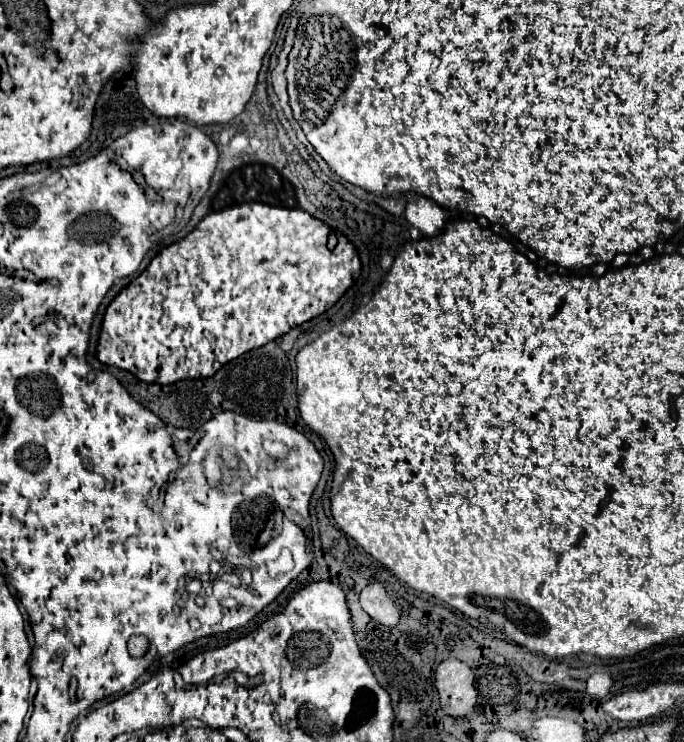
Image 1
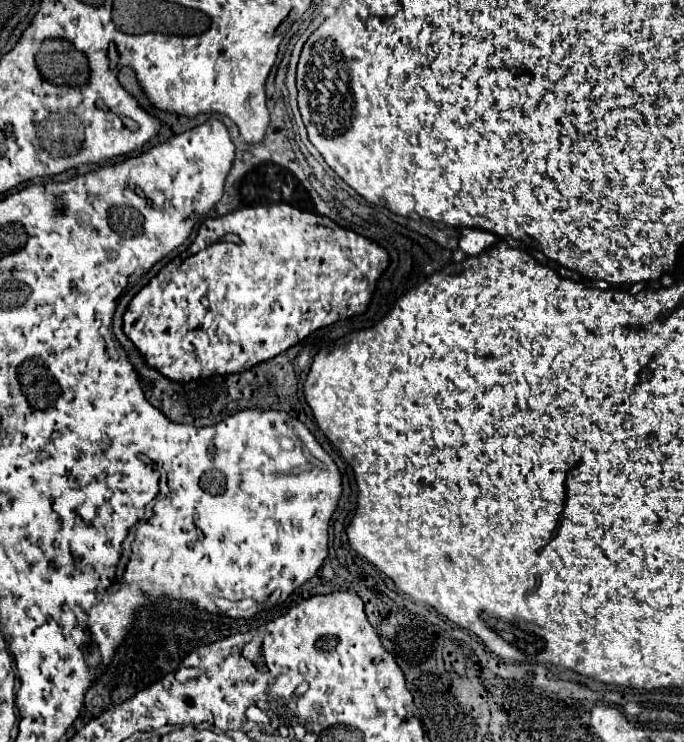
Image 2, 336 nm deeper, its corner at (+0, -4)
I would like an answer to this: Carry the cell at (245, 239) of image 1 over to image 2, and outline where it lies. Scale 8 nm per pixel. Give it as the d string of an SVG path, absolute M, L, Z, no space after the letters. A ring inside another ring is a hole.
M258 204L249 208L239 208L227 216L221 218L209 218L203 222L199 228L199 234L195 242L177 258L173 258L141 292L135 294L135 298L129 302L127 312L123 316L123 332L133 340L133 344L139 348L143 354L145 362L159 370L165 378L177 380L177 382L187 382L203 376L217 376L217 374L239 374L249 368L253 368L259 362L271 360L273 356L289 350L297 342L305 340L311 332L329 326L341 318L351 318L357 314L363 314L371 302L375 284L379 276L387 270L389 266L389 254L385 248L375 244L373 240L367 240L365 236L359 236L351 230L345 230L337 226L333 220L327 216L315 214L315 212L305 212L297 210L289 204Z

